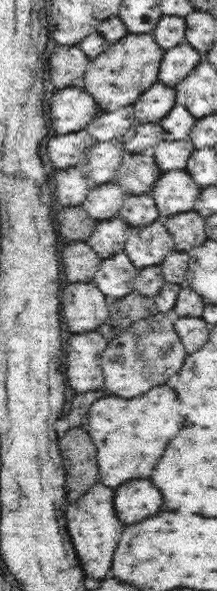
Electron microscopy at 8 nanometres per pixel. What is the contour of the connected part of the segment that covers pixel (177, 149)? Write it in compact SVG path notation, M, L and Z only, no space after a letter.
M164 139L152 147L152 154L158 167L167 172L170 170L184 170L190 155L196 148L189 139L170 141Z

